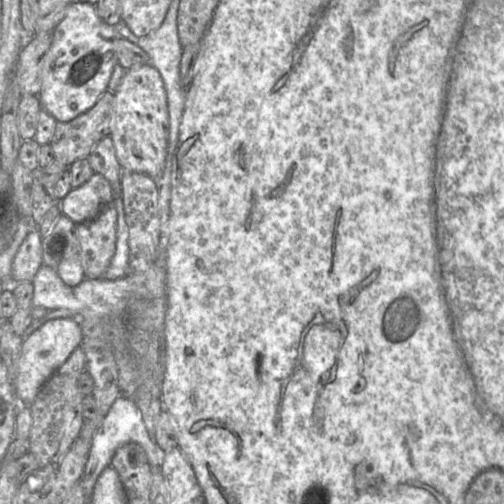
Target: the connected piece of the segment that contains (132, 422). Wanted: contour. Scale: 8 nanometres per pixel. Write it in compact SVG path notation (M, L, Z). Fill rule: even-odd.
M120 395L109 408L92 439L89 457L84 473L79 481L83 487L86 501L91 500L97 478L105 468L110 466L111 459L116 450L129 442L137 443L144 449L148 462L153 469L161 469L163 452L150 438L144 425L141 411L132 401Z

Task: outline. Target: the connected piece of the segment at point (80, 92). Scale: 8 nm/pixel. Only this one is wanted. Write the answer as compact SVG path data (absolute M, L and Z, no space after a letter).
M75 1L64 18L53 29L49 50L42 59L41 89L38 98L41 108L58 122L68 122L91 109L108 89L117 65L114 42L122 38L115 26L104 23L95 5Z

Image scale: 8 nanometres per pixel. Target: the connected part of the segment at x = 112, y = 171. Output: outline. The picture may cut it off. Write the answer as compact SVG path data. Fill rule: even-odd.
M110 136L101 139L87 157L95 173L102 175L120 196L121 164L119 163Z

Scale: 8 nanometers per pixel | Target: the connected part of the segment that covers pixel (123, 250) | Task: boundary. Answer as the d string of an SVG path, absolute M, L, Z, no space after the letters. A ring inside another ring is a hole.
M115 204L117 209L116 250L111 263L103 278L117 280L123 278L129 269L129 232L126 220L123 217L121 204Z

